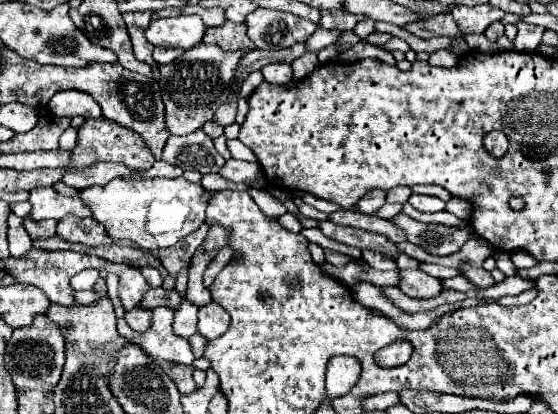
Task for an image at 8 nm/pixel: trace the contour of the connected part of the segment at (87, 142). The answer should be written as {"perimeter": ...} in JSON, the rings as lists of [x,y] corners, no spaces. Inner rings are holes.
{"perimeter":[[[87,119],[79,129],[79,143],[73,149],[73,169],[83,169],[95,161],[119,161],[125,163],[133,171],[147,171],[153,167],[153,153],[147,149],[147,143],[135,131],[121,127],[117,123],[109,123],[109,119]]]}

